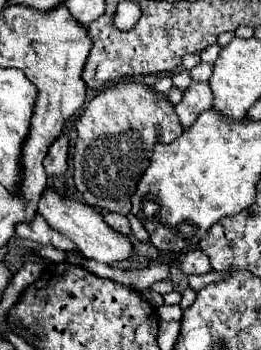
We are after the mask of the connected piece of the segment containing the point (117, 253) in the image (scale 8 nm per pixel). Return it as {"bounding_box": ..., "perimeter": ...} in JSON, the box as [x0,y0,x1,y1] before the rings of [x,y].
{"bounding_box":[38,188,132,266],"perimeter":[[[46,188],[42,192],[42,198],[38,202],[38,214],[60,234],[68,236],[76,248],[90,260],[102,262],[102,264],[110,264],[114,266],[114,262],[126,260],[132,254],[132,242],[128,236],[116,232],[114,228],[106,226],[104,216],[100,212],[96,212],[92,206],[84,204],[84,202],[76,202],[76,200],[66,200],[60,194],[56,194],[54,188]]]}

